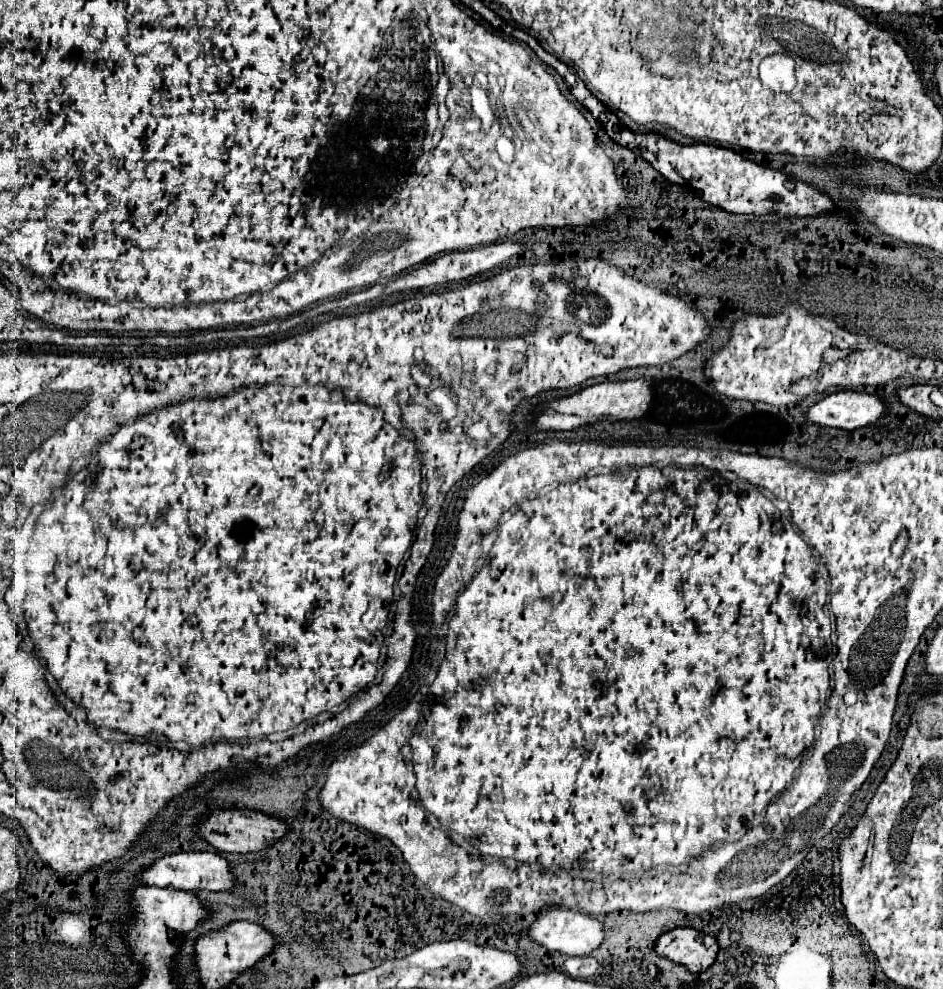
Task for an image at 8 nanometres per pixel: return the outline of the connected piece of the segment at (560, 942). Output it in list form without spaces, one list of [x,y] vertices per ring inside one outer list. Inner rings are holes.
[[[549,910],[541,914],[527,930],[527,936],[537,942],[539,946],[555,952],[563,952],[567,956],[587,956],[591,954],[603,940],[603,924],[599,924],[595,918],[585,916],[581,912],[571,912],[571,910]]]

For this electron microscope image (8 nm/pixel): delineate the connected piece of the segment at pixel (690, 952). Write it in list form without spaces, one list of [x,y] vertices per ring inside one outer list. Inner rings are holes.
[[[675,928],[659,936],[655,952],[669,958],[689,972],[707,970],[717,956],[717,942],[713,936],[697,932],[693,928]]]

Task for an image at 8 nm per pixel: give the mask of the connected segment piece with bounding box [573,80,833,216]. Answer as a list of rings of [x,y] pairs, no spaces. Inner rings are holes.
[[[577,80],[577,90],[573,90],[573,94],[599,122],[603,122],[603,128],[615,142],[629,146],[629,148],[637,148],[641,158],[645,158],[659,174],[663,174],[667,180],[671,180],[675,184],[703,192],[703,200],[713,206],[719,206],[733,214],[757,214],[757,216],[765,214],[765,212],[779,212],[783,216],[793,216],[793,214],[795,216],[815,216],[815,214],[827,212],[833,208],[833,202],[827,194],[821,194],[803,182],[795,182],[795,188],[789,190],[785,186],[785,174],[757,166],[755,162],[745,160],[741,154],[737,154],[729,148],[715,146],[715,144],[683,146],[657,132],[647,132],[637,142],[637,134],[631,132],[629,128],[623,128],[621,132],[613,130],[613,126],[619,124],[619,118],[613,112],[609,112],[585,88],[585,84],[581,80]]]

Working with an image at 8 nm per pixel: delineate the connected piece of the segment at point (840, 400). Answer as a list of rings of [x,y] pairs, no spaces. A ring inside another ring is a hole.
[[[841,390],[825,396],[813,404],[805,418],[817,426],[835,426],[843,430],[857,430],[875,424],[885,414],[881,400],[875,394]]]

